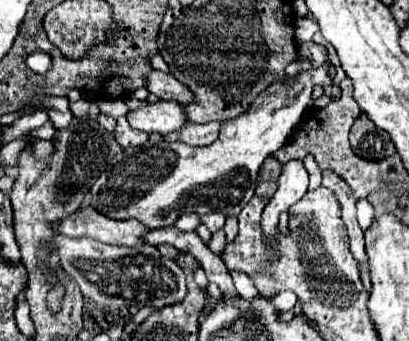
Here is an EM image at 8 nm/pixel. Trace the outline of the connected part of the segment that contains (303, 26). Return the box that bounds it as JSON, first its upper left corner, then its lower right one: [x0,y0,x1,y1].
[296,17,318,43]

